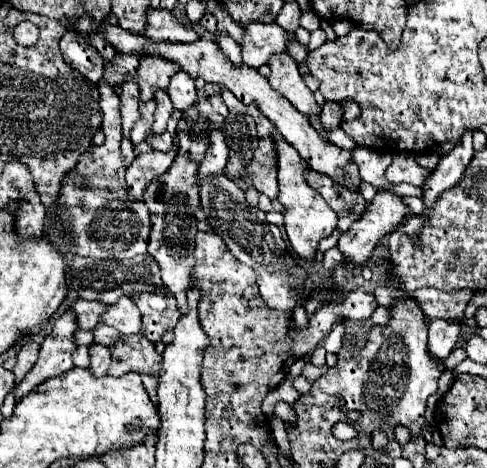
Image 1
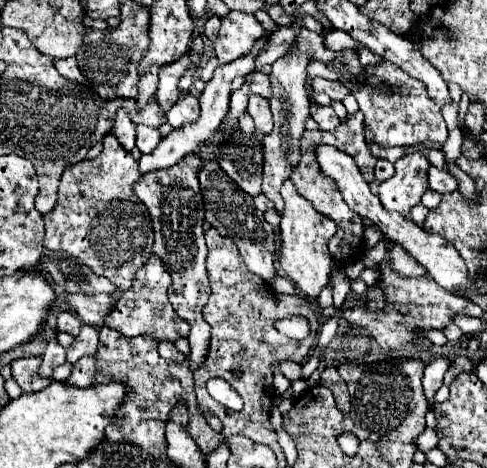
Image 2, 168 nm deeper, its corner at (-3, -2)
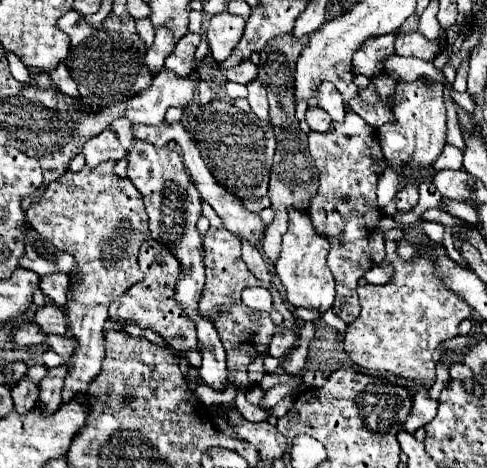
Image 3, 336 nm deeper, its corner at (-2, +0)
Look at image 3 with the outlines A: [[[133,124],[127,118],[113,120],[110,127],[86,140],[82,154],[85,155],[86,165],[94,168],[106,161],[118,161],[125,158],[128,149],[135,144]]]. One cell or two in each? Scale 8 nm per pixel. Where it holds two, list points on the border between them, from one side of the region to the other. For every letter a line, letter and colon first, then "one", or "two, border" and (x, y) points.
A: two, border (110, 127), (119, 142), (127, 150)

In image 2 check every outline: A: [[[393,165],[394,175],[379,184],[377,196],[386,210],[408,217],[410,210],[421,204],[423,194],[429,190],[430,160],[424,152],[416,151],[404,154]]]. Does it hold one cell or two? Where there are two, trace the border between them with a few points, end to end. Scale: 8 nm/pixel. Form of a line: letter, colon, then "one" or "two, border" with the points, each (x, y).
A: one

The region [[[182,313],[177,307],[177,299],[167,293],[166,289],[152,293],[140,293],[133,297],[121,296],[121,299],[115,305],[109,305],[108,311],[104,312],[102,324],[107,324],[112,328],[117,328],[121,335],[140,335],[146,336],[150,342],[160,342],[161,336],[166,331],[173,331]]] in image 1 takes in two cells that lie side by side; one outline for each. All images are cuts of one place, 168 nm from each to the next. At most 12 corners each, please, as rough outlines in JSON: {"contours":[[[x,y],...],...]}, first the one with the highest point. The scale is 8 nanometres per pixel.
{"contours":[[[166,289],[132,297],[143,336],[160,342],[182,313]],[[129,296],[109,305],[102,324],[140,335],[141,311]]]}

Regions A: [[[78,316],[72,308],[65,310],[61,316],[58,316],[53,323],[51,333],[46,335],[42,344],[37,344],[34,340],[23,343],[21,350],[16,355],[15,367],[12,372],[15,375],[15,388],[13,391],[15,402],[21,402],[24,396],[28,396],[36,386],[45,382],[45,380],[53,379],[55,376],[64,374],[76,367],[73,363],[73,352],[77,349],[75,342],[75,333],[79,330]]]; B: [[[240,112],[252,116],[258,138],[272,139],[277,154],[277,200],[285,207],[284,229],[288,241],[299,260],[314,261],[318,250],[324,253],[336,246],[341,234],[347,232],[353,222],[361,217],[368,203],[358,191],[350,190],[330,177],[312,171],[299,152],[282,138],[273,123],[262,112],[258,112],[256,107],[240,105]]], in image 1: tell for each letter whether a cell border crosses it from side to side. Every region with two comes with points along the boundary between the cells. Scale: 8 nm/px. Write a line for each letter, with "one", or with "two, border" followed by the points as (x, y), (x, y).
A: two, border (40, 344), (34, 364), (18, 384)
B: two, border (312, 171), (307, 175), (307, 182), (337, 216), (334, 229), (318, 242), (318, 249)

